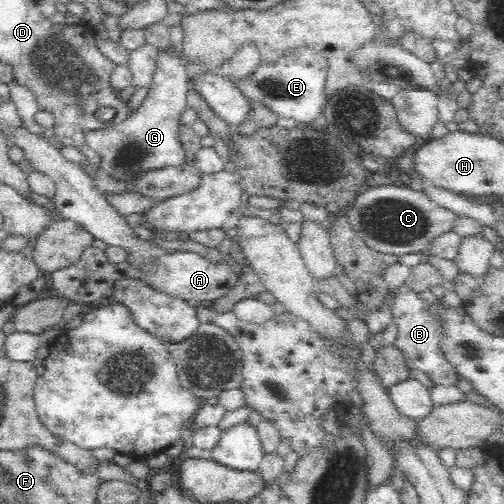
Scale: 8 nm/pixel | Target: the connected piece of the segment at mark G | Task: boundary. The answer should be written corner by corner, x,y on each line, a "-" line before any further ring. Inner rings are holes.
160,51
153,80
141,106
120,122
88,131
86,144
100,155
92,183
96,191
104,197
137,193
133,181
150,170
160,170
168,166
179,167
184,162
180,116
188,108
187,96
189,75
177,54

